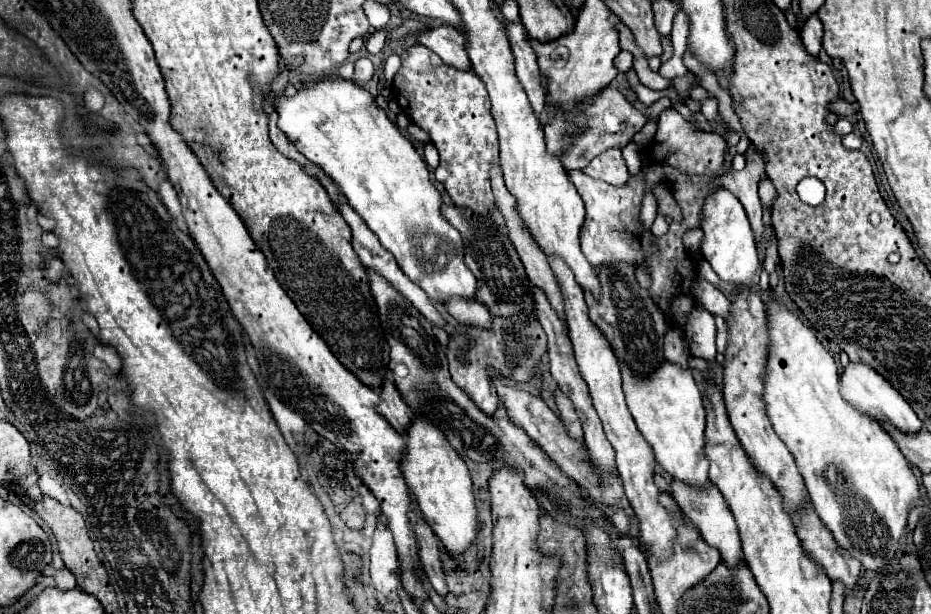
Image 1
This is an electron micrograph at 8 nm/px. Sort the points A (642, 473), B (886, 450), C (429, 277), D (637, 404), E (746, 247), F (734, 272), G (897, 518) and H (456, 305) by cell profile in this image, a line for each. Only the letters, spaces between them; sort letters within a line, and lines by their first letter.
A
B G
C
D
E F
H

